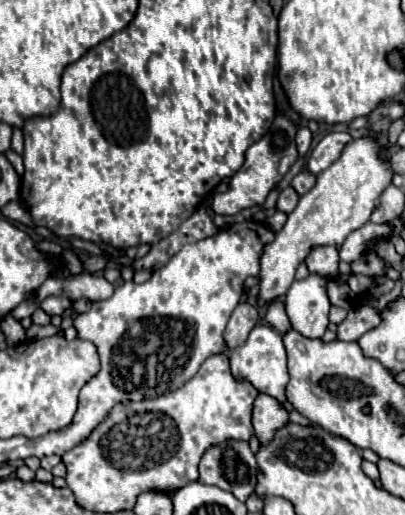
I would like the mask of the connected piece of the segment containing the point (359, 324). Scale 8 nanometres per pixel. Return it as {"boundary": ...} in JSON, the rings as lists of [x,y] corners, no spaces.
{"boundary":[[[356,306],[348,312],[346,320],[338,326],[338,340],[342,342],[354,342],[358,340],[364,332],[374,330],[374,326],[378,326],[378,322],[382,322],[382,318],[378,318],[378,310],[372,306]]]}

